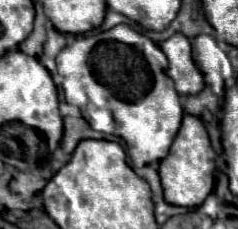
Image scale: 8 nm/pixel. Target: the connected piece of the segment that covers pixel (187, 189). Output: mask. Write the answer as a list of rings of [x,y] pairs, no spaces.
[[[186,114],[170,148],[170,154],[160,162],[160,180],[166,202],[184,208],[200,206],[214,190],[214,168],[214,150],[210,146],[202,120]]]

